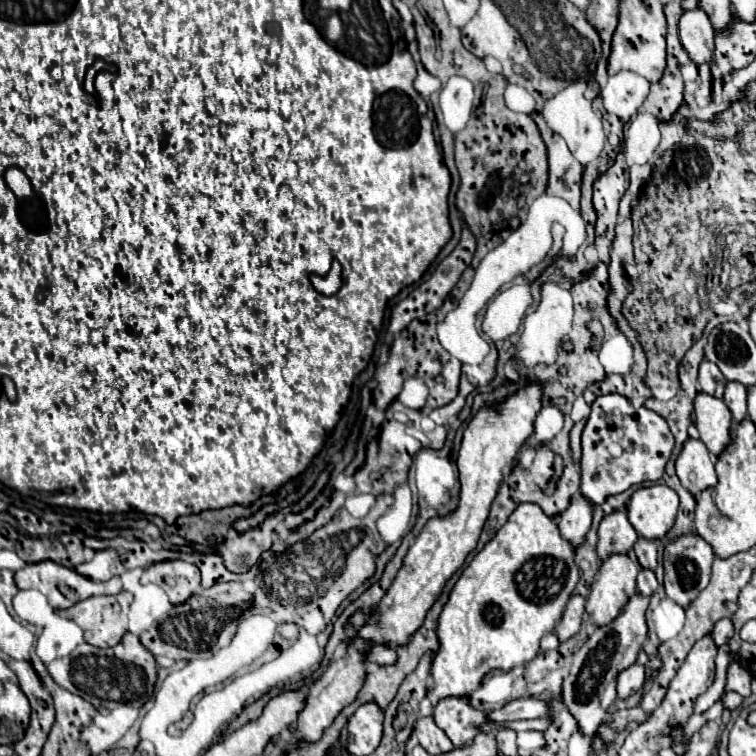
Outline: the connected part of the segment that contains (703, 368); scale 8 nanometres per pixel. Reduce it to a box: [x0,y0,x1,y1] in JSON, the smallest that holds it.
[698,360,726,398]

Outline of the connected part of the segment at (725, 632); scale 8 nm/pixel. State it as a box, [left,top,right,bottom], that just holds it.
[712,618,734,646]

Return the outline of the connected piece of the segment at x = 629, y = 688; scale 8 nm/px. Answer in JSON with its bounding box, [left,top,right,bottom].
[618,662,646,698]

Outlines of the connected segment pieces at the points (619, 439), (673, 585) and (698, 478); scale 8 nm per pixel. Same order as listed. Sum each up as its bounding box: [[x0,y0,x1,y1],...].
[[580,394,674,506],[664,532,714,606],[676,438,716,496]]

